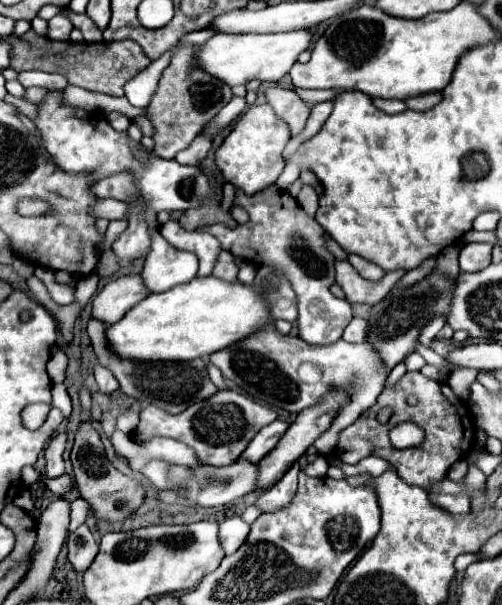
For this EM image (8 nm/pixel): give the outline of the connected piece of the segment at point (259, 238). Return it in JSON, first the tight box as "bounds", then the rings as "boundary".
{"bounds":[206,185,354,345],"boundary":[[[270,185],[268,189],[246,195],[236,189],[234,205],[248,211],[248,221],[236,225],[234,229],[224,223],[216,223],[206,227],[218,241],[222,249],[230,251],[234,257],[250,263],[264,263],[272,269],[276,267],[290,281],[296,299],[298,299],[298,331],[300,337],[310,345],[330,345],[338,341],[346,329],[346,325],[354,319],[352,303],[346,299],[338,299],[330,293],[330,287],[336,283],[334,271],[334,255],[328,251],[326,233],[318,225],[314,217],[310,217],[298,201],[280,189],[278,185]]]}

